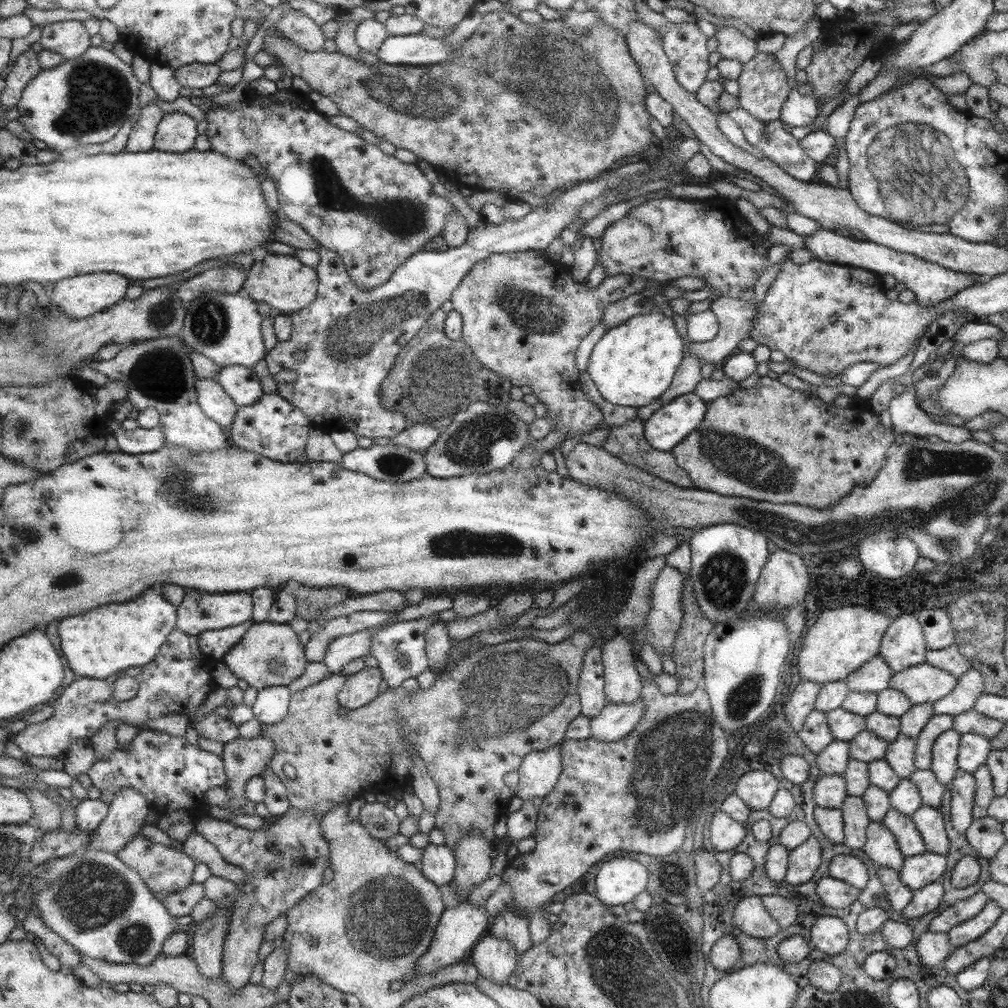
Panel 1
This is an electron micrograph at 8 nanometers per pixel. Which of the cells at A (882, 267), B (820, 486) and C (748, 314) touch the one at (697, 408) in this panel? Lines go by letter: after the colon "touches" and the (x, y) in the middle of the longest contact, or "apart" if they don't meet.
A: apart
B: touches (690, 432)
C: apart

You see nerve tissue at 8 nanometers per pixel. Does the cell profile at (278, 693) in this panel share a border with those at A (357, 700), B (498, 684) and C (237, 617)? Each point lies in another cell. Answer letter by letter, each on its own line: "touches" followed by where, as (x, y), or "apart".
A: apart
B: touches (283, 716)
C: apart

